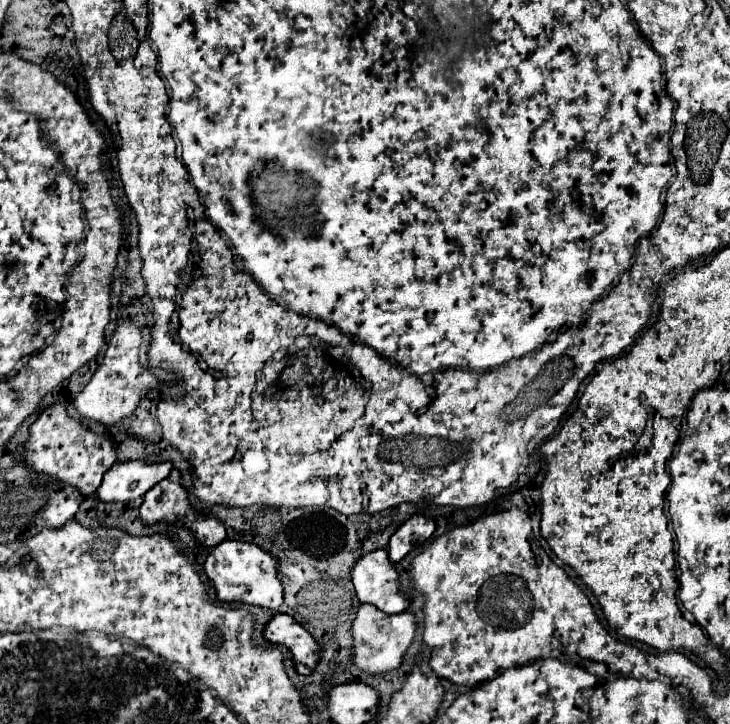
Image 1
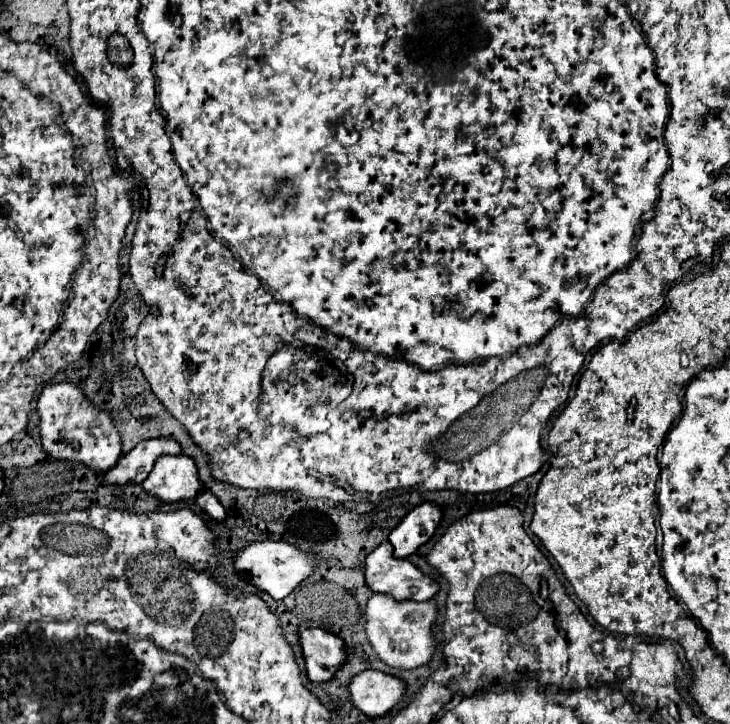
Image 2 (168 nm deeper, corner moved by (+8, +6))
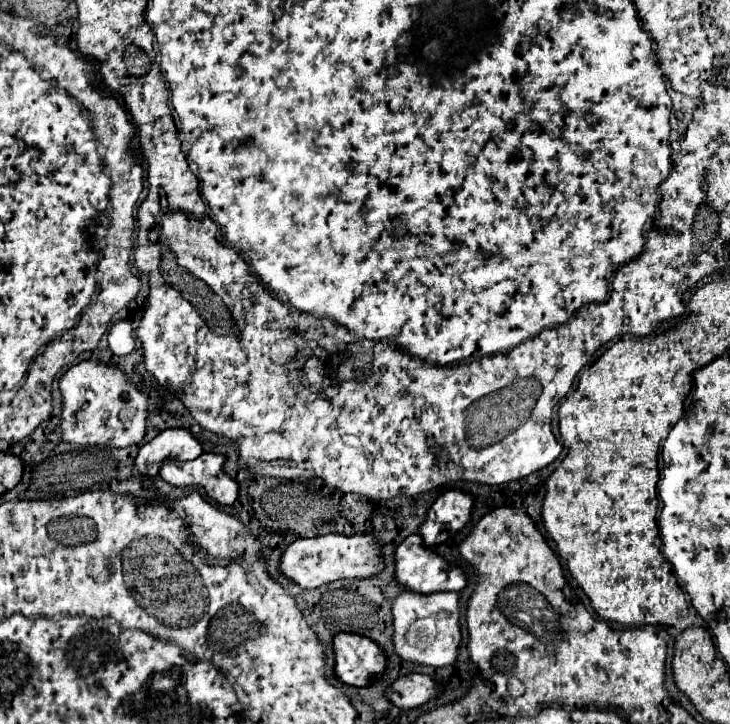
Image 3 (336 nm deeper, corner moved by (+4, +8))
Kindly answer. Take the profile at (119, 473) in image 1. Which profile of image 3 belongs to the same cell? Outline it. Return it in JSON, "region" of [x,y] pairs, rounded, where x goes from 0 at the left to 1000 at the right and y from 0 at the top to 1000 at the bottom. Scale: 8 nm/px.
{"region":[[[225,593],[208,609],[192,617],[184,634],[184,645],[200,659],[214,659],[222,634],[241,631],[249,637],[260,637],[274,631],[274,626],[277,626],[277,615],[258,595]]]}

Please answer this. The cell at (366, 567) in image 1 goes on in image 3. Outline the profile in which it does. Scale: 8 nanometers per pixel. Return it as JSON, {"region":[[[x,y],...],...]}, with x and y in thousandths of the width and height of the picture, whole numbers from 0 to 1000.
{"region":[[[562,739],[542,756],[540,783],[542,783],[542,791],[540,791],[542,805],[556,814],[564,814],[570,819],[589,822],[589,819],[600,819],[600,816],[630,816],[638,808],[638,797],[633,797],[633,789],[627,783],[619,783],[616,778],[611,778],[605,769],[600,769],[586,756],[581,756],[581,750],[573,739]]]}

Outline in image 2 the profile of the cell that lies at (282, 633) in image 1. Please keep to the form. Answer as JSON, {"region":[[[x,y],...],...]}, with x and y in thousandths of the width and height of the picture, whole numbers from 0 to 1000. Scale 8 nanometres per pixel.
{"region":[[[411,869],[416,913],[425,941],[444,943],[460,935],[460,927],[474,916],[477,899],[471,885],[444,869]]]}

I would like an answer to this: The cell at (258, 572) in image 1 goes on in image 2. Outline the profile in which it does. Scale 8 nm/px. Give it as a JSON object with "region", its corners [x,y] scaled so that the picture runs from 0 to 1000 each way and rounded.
{"region":[[[362,747],[362,750],[342,750],[334,761],[323,769],[323,789],[340,791],[345,797],[345,805],[364,816],[373,827],[384,830],[386,825],[397,822],[416,800],[422,800],[436,783],[436,772],[427,764],[419,764],[403,753],[395,753],[392,747]]]}

